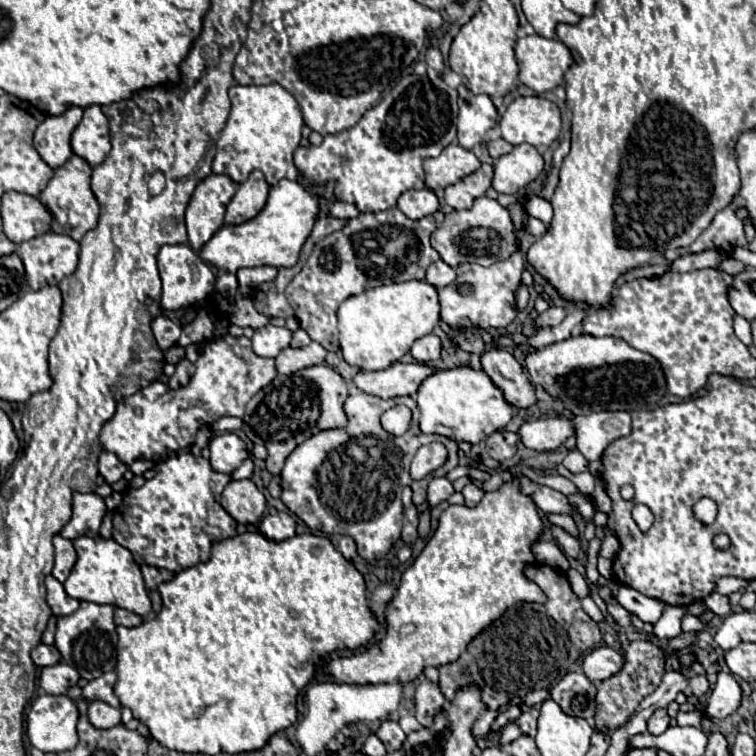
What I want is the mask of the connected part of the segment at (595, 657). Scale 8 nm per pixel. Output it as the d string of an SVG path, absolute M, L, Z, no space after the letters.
M600 647L600 649L592 649L584 657L582 669L590 681L602 681L602 679L608 679L608 675L614 675L616 671L620 671L622 663L624 659L618 651L610 647Z

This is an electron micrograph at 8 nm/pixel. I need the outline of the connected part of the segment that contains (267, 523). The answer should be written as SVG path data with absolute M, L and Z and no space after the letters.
M282 511L276 515L266 515L260 525L260 533L264 533L268 539L274 539L274 541L284 541L284 539L296 535L294 529L296 529L294 519Z

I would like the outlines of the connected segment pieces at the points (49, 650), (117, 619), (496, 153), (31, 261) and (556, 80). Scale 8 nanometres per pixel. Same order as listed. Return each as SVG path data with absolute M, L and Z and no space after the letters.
M40 643L38 647L32 649L32 661L34 661L38 667L48 667L48 665L60 661L60 651L58 651L54 645L44 645L44 643Z
M116 609L114 611L114 623L124 625L124 627L136 627L142 623L142 617L132 613L132 611L126 611L126 609Z
M498 137L498 139L494 139L494 141L488 143L488 153L490 153L492 159L498 159L498 157L510 153L510 151L512 151L512 145L508 141L504 141L502 137Z
M44 233L18 247L26 267L28 285L38 291L46 285L58 285L78 265L78 243L68 235Z
M526 35L522 39L516 41L516 59L518 59L518 79L520 83L524 83L526 87L530 87L536 93L544 93L554 89L556 85L564 83L564 71L572 65L572 55L568 51L568 47L564 47L564 43L560 43L558 39L546 39L540 35Z

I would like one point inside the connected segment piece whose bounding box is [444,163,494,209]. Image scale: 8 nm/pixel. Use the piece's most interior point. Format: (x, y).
(461, 195)

